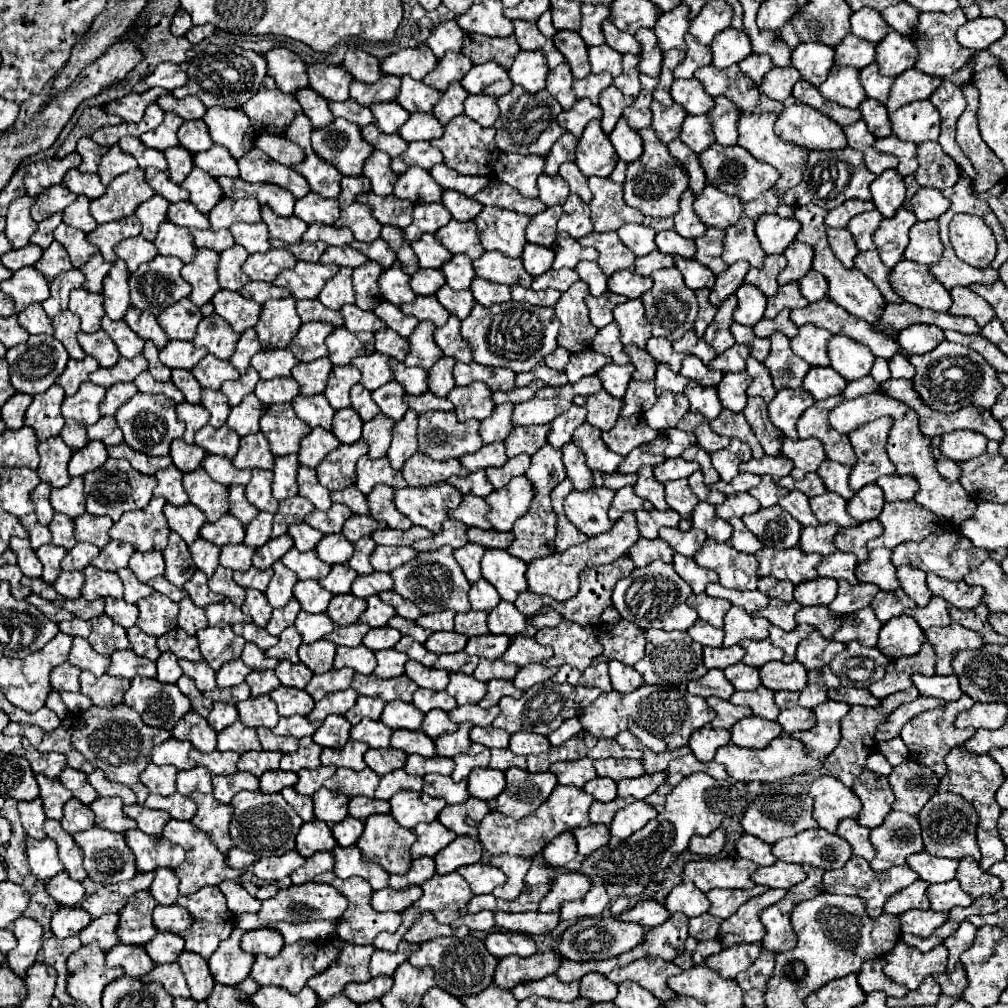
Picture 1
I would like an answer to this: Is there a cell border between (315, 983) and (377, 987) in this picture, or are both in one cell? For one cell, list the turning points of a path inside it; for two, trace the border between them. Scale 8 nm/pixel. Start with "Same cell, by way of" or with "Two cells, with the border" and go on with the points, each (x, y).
Two cells, with the border (344, 993), (344, 989), (345, 986), (347, 986), (347, 984), (369, 982), (369, 980), (371, 980), (372, 977)

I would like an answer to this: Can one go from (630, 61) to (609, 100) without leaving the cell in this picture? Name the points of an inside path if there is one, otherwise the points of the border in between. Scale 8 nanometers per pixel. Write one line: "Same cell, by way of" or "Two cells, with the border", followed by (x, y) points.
Two cells, with the border (612, 85), (615, 88), (618, 88), (621, 92), (623, 92), (623, 94), (634, 97)

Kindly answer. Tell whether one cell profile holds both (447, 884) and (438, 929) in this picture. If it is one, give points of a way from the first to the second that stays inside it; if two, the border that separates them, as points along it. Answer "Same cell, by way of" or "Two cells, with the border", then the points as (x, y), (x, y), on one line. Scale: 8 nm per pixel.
Two cells, with the border (404, 939), (407, 930), (415, 923), (421, 912), (432, 912), (439, 924), (449, 925)

